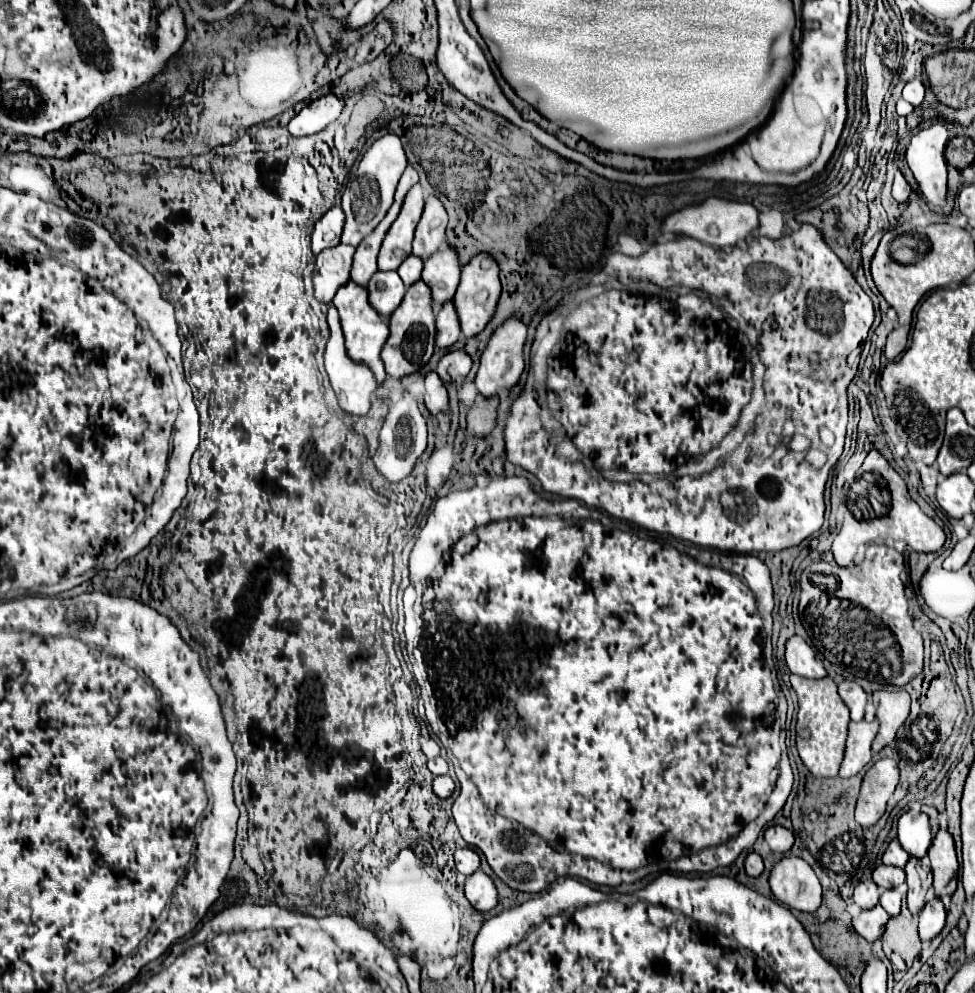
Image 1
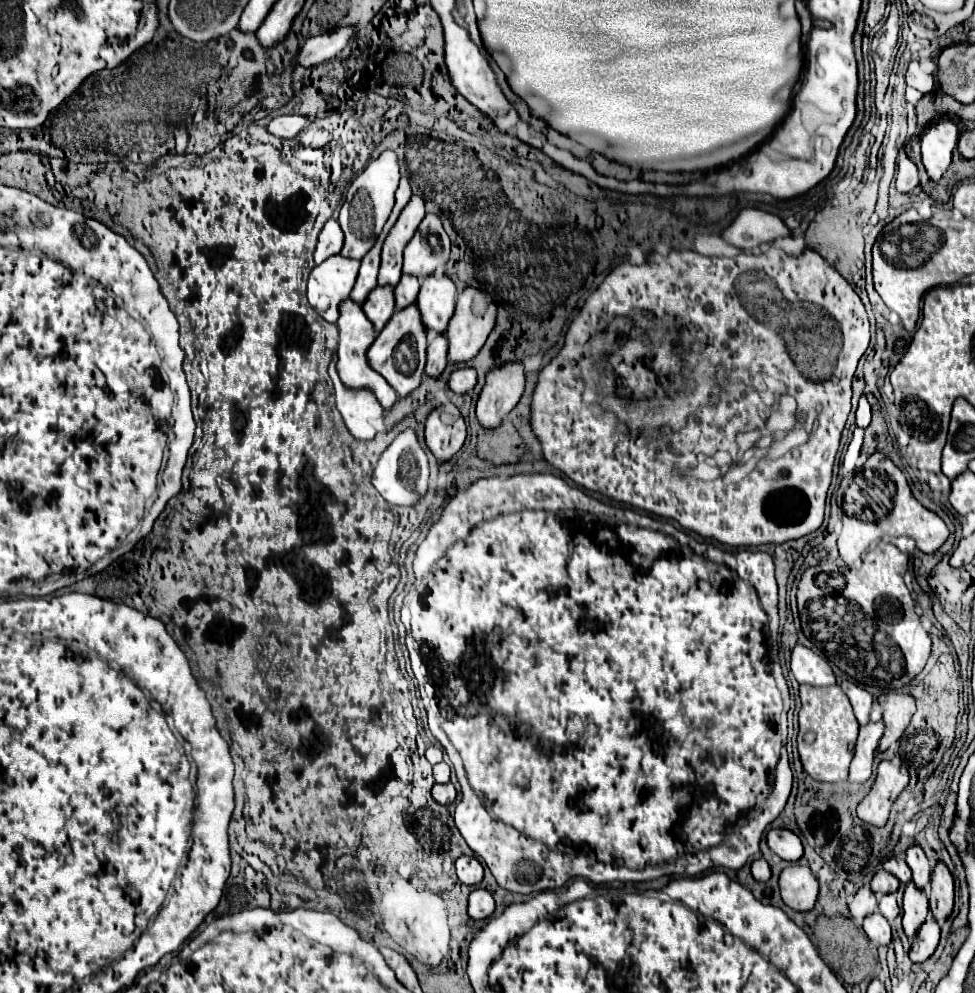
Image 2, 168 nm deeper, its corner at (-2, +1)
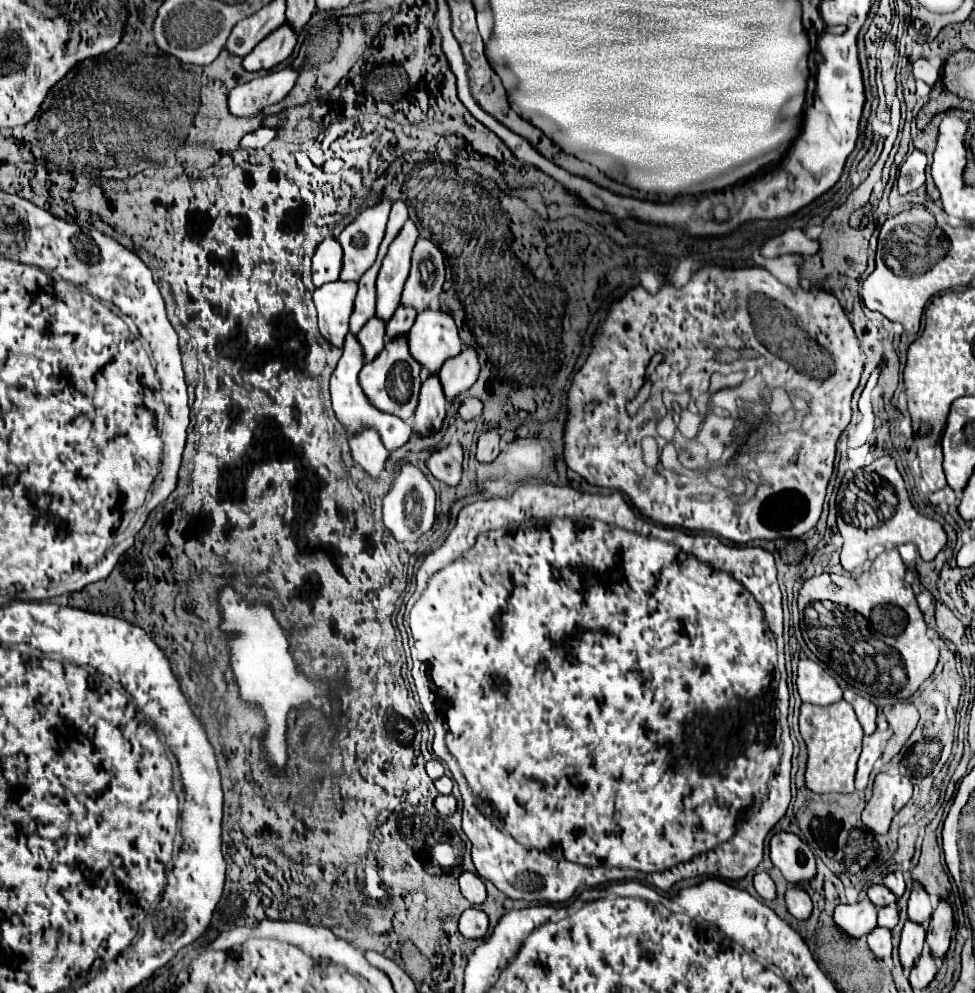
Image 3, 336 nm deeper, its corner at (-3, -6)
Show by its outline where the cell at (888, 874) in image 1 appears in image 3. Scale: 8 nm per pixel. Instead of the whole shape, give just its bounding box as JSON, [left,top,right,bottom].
[869,885,897,907]

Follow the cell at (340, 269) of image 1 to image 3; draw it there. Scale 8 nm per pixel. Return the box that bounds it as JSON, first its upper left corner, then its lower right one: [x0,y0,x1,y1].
[313,281,357,347]

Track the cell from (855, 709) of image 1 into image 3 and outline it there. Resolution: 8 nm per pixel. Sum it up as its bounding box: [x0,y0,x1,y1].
[849,695,877,735]

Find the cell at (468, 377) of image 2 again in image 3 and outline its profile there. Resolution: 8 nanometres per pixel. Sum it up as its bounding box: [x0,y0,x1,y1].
[459,397,483,421]

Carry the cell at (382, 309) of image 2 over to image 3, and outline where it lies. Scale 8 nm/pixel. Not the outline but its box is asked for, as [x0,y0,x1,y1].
[357,317,385,361]

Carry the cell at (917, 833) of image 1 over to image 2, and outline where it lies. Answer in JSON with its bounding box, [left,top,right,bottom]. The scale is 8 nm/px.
[906,844,932,890]

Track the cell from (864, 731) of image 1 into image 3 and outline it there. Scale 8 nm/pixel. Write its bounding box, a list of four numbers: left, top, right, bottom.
[855,729,891,791]

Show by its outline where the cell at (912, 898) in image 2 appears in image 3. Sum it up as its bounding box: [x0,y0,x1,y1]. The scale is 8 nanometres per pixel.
[899,921,925,975]

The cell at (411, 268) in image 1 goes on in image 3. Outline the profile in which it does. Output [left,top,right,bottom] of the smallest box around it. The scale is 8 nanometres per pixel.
[385,307,415,339]

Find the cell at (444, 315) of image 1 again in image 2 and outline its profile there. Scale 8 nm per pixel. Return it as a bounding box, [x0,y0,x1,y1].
[426,332,448,378]

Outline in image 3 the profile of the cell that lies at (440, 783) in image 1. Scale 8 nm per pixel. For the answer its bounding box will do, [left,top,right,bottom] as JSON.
[435,795,457,815]

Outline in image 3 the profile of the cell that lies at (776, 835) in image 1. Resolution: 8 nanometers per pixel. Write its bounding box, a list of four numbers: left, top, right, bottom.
[771,833,817,883]

